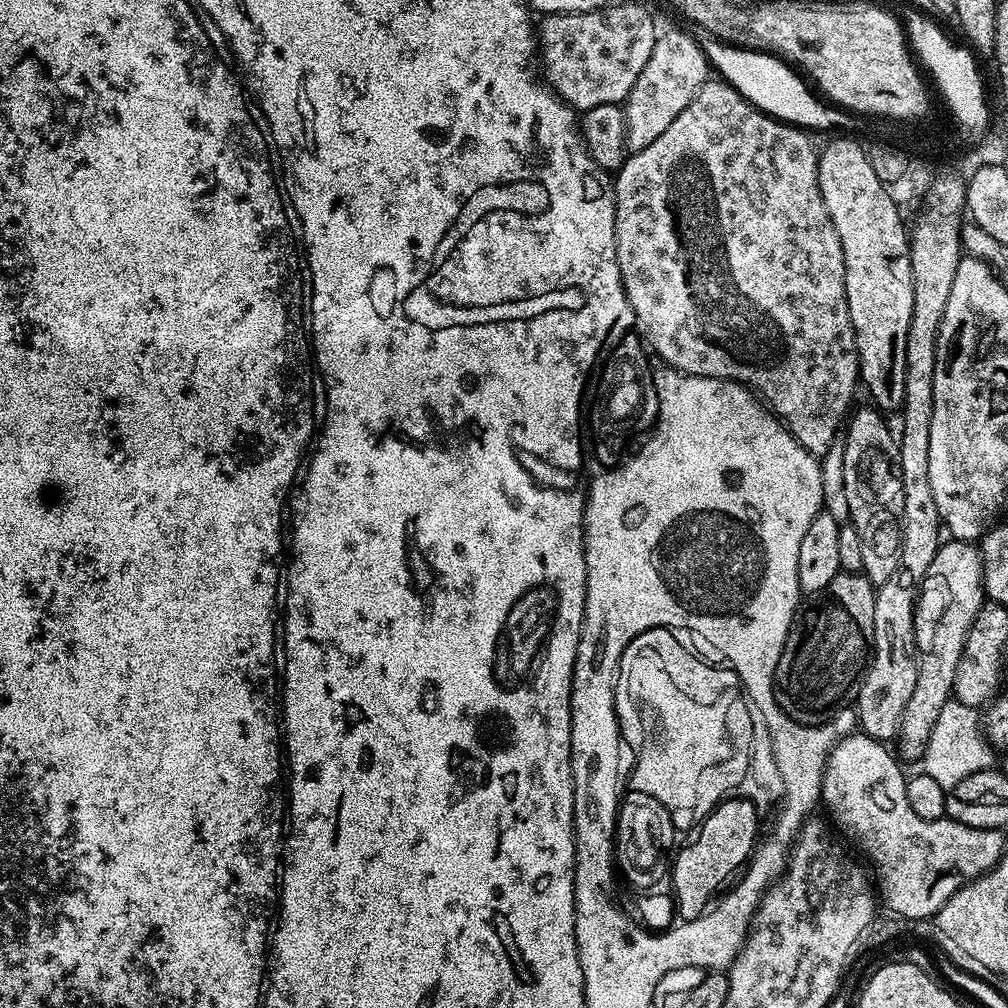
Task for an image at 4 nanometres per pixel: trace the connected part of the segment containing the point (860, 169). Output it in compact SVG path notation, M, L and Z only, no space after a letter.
M832 140L823 149L822 147L818 152L818 186L822 190L822 202L826 202L826 210L830 214L830 222L834 222L834 230L838 230L838 242L842 242L842 254L844 255L844 273L846 274L846 302L848 303L848 309L850 310L850 322L852 323L852 329L856 335L856 352L860 356L860 380L868 387L868 392L872 395L871 403L875 405L881 413L889 414L888 412L899 413L904 406L904 391L906 390L906 334L910 334L910 314L914 314L914 282L912 281L912 267L910 266L910 236L906 231L906 224L904 228L904 220L900 217L900 208L892 201L892 196L886 185L880 181L878 174L874 174L874 166L870 166L870 158L866 148L863 148L856 140Z

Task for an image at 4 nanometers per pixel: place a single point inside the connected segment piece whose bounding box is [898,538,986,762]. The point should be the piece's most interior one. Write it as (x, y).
(952, 593)

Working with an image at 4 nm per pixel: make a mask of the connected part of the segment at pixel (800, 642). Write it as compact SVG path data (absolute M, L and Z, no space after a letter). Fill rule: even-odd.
M839 572L822 591L809 599L812 601L808 605L805 603L797 611L776 667L776 705L790 718L802 724L820 725L829 719L830 714L855 701L874 651L876 590L877 585L859 572Z

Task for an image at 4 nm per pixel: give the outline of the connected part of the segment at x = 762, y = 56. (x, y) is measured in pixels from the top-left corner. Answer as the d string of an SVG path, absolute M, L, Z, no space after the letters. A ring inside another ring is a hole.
M706 36L701 39L701 48L709 60L711 67L732 88L742 93L756 108L760 108L769 116L777 120L783 120L793 126L806 130L812 128L846 128L858 130L862 126L863 119L838 106L820 102L813 94L809 83L805 82L794 72L784 60L771 53L757 52L749 48L741 48L736 45L724 43L715 37Z

